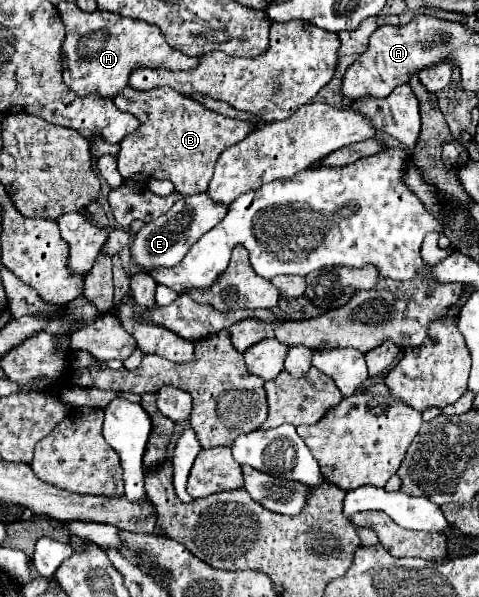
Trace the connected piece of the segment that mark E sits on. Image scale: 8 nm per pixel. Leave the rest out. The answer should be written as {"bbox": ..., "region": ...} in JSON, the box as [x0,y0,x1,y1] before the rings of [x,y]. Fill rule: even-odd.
{"bbox":[131,194,227,272],"region":[[[203,194],[185,196],[185,198],[177,200],[175,206],[165,216],[151,220],[135,234],[133,244],[131,244],[131,260],[137,266],[141,266],[143,272],[149,272],[153,268],[163,268],[163,266],[165,268],[177,266],[183,260],[183,256],[189,252],[191,244],[197,242],[215,224],[219,224],[219,220],[223,220],[225,212],[227,212],[225,204],[215,204],[213,200],[209,200]]]}

